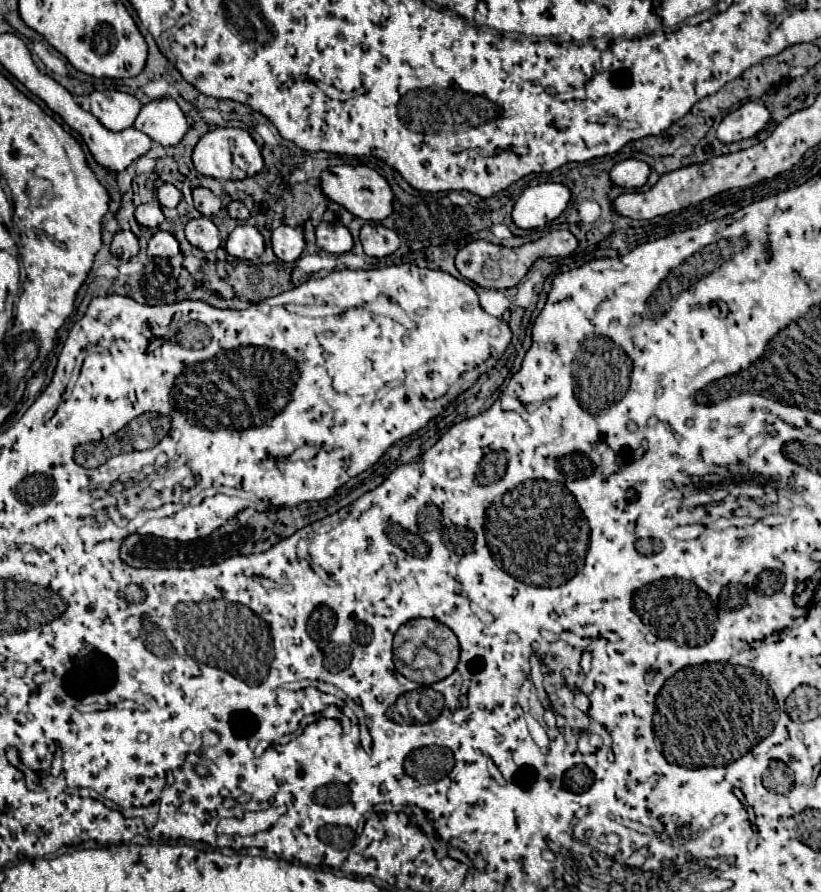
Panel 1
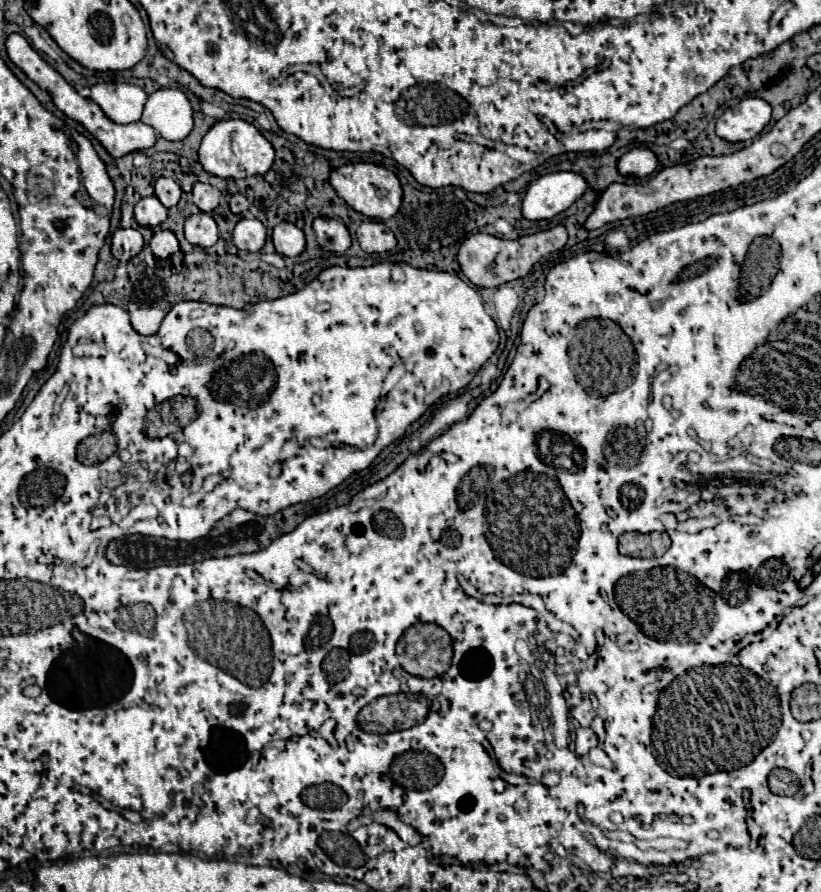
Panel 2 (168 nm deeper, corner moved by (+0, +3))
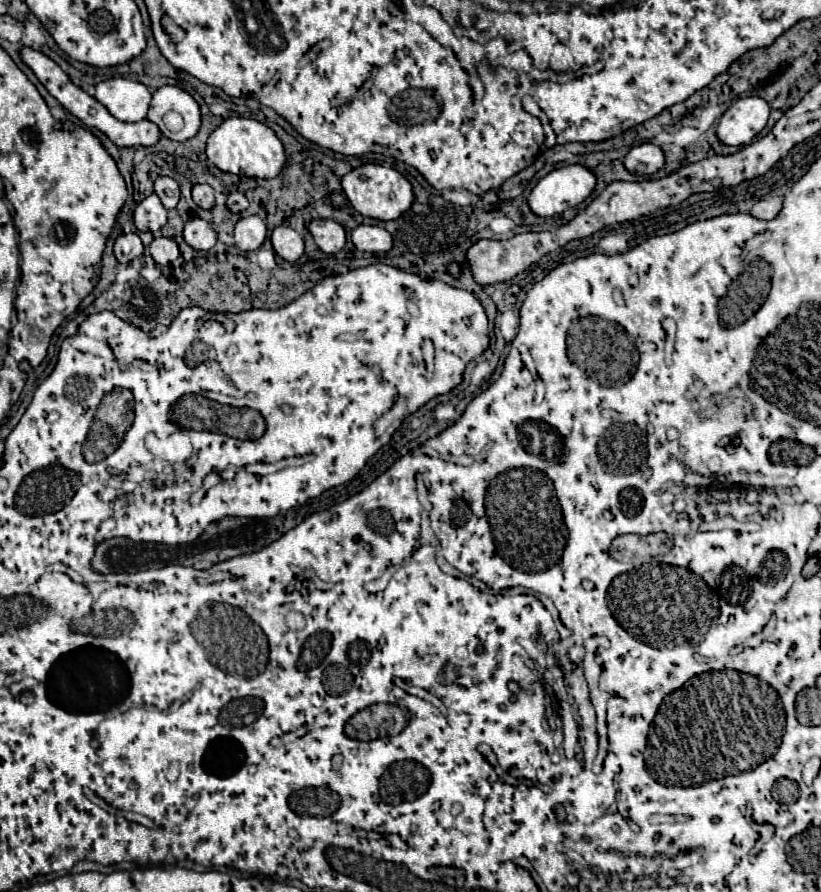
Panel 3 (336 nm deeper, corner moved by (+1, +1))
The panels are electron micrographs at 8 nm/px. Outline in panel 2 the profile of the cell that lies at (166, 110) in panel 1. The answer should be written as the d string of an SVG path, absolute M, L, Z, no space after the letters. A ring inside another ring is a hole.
M161 88L147 98L141 122L153 126L165 140L183 140L193 128L193 110L179 88Z

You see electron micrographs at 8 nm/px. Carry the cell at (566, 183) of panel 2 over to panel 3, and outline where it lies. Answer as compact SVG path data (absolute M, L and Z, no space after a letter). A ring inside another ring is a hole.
M568 164L546 174L532 190L528 204L538 216L562 214L584 202L596 186L596 176L582 164Z

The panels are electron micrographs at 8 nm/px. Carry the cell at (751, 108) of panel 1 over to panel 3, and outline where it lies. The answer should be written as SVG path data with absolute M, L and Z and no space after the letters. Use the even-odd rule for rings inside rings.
M758 96L738 98L720 118L716 134L728 146L746 146L768 122L770 106Z

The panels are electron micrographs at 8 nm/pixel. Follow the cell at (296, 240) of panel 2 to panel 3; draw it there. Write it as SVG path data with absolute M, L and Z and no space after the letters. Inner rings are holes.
M282 224L282 226L274 228L270 240L272 240L272 246L274 246L276 254L280 258L284 258L286 262L296 262L304 254L302 236L296 230L292 230L290 226Z

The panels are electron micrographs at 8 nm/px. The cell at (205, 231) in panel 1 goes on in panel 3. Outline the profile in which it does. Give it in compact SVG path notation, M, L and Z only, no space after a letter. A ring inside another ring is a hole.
M192 218L184 226L184 240L194 250L210 250L216 244L216 230L202 218Z

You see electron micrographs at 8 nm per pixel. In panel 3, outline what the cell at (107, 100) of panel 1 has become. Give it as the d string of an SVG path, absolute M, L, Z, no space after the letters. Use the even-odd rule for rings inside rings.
M110 78L96 86L96 100L102 102L108 112L122 122L144 120L150 106L150 90L136 80Z

